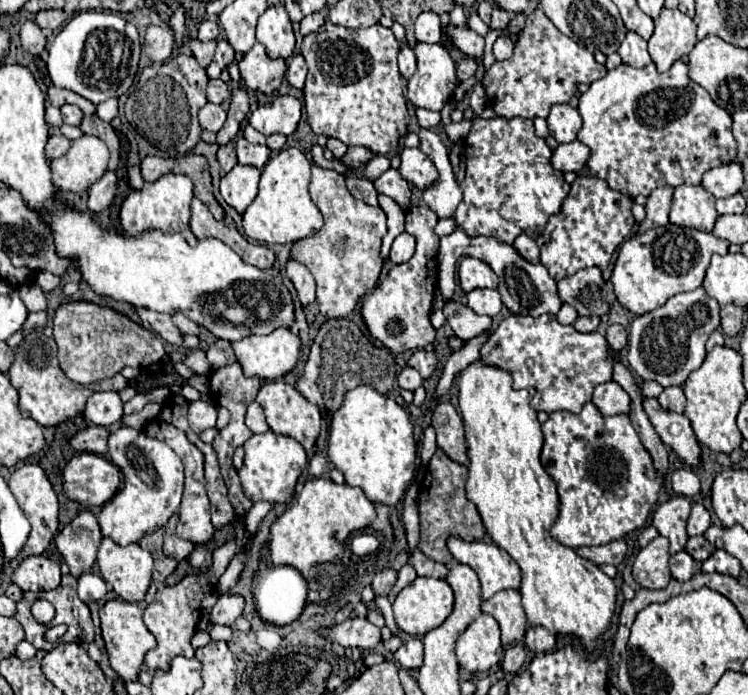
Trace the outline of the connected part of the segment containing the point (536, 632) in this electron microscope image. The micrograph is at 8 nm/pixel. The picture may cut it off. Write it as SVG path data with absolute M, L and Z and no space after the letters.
M530 625L526 631L526 647L534 653L544 653L554 649L556 645L556 637L552 633L548 633L548 629L544 627L534 627Z

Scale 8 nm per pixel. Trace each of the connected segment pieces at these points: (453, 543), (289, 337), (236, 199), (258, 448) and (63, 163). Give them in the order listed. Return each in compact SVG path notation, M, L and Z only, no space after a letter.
M456 535L448 537L448 549L462 565L470 565L482 585L482 599L490 599L502 589L520 587L518 563L498 545L484 541L464 541Z
M276 329L270 335L250 335L232 343L246 377L274 381L286 375L300 357L300 339L290 329Z
M236 165L228 175L220 181L220 193L224 201L234 207L238 213L244 213L246 207L256 199L258 195L258 181L260 181L260 169Z
M268 431L268 433L262 433L262 435L252 435L244 443L244 449L246 449L244 465L238 471L242 485L244 485L244 493L252 501L266 499L266 501L272 501L272 503L288 503L294 495L296 479L308 467L308 455L306 455L304 447L290 437L288 437L288 443L286 443L286 437L280 437L272 431Z
M82 135L80 139L72 141L72 147L64 159L50 163L54 187L74 193L88 189L106 173L108 157L110 153L102 139Z

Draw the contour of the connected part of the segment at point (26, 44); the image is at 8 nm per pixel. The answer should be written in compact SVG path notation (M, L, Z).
M26 21L22 23L22 29L20 29L20 43L22 47L32 53L32 55L40 55L46 47L46 37L42 35L40 27L36 25L36 21Z

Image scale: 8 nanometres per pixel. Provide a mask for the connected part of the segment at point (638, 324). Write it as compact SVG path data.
M702 287L694 289L694 291L688 291L688 293L678 293L674 297L670 297L666 301L666 305L646 313L646 315L640 315L632 321L630 325L630 335L628 335L628 363L630 367L640 375L642 381L656 381L660 383L662 387L674 387L674 385L684 385L684 381L688 379L688 375L698 369L706 357L706 341L708 341L708 335L718 329L720 325L720 315L718 315L720 307L716 303L716 299L708 297L704 293Z

